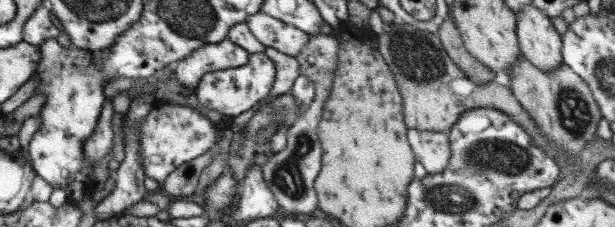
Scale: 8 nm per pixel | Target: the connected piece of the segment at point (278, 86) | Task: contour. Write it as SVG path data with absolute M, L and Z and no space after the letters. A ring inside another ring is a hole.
M265 46L263 54L267 54L267 58L275 64L275 82L273 82L273 88L271 88L271 94L267 98L273 98L277 94L285 94L293 88L293 82L301 76L299 72L299 60L297 58L291 58L271 46Z

